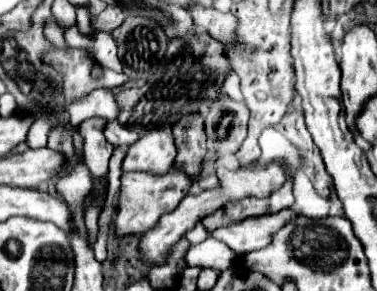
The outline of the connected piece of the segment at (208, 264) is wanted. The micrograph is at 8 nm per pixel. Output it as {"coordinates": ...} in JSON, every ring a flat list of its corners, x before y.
{"coordinates":[[210,236,198,244,198,246,192,246,188,256,186,256,186,264,188,266,202,266,202,268,214,268,218,272,222,270,228,270,234,260,238,256,234,256,234,252,230,252,230,248,218,244,218,240,210,240]]}

